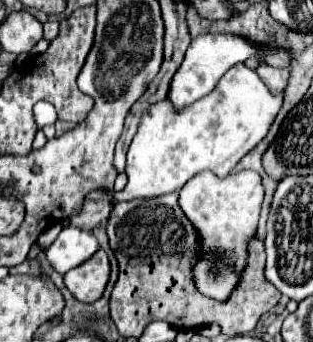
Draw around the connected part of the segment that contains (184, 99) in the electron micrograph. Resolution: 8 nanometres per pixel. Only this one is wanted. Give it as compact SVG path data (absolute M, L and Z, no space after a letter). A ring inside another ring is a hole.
M201 33L197 37L193 37L191 45L187 49L187 55L179 67L179 71L175 73L173 81L171 81L171 89L169 89L169 99L177 109L183 109L187 105L191 105L193 101L201 99L203 95L211 93L211 89L215 89L217 81L225 75L225 71L237 63L245 63L247 59L259 59L275 69L287 69L291 65L291 57L293 51L283 49L283 47L269 47L269 45L259 45L243 35L235 35L235 33Z

